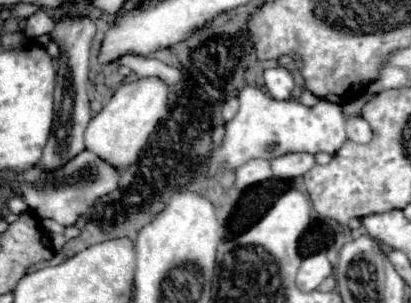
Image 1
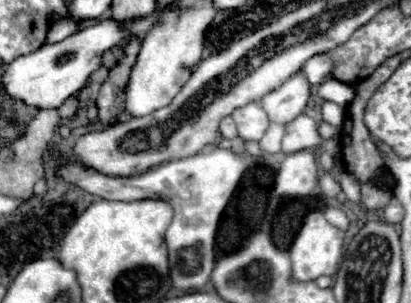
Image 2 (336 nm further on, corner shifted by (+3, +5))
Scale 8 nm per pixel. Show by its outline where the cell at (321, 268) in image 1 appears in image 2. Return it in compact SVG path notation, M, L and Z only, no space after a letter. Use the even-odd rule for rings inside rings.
M310 212L290 248L292 278L298 282L304 282L304 280L316 280L318 276L324 276L324 274L334 276L342 262L342 244L344 244L344 232L330 226L324 220L322 212Z

